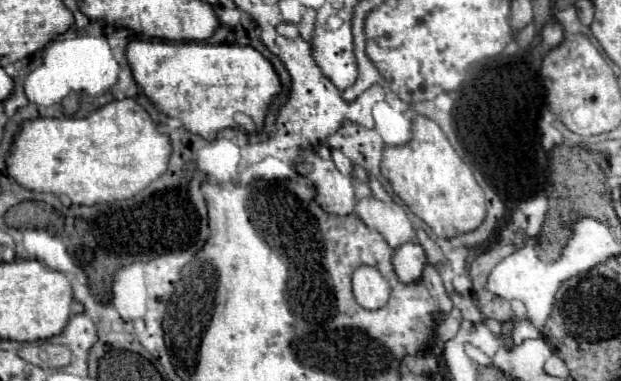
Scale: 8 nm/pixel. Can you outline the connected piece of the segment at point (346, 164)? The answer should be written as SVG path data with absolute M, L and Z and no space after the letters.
M331 148L331 158L333 158L333 162L335 162L335 166L337 166L337 170L339 170L341 174L345 174L345 176L351 176L351 174L353 174L353 168L351 168L349 158L345 158L339 150L333 150L333 148Z

